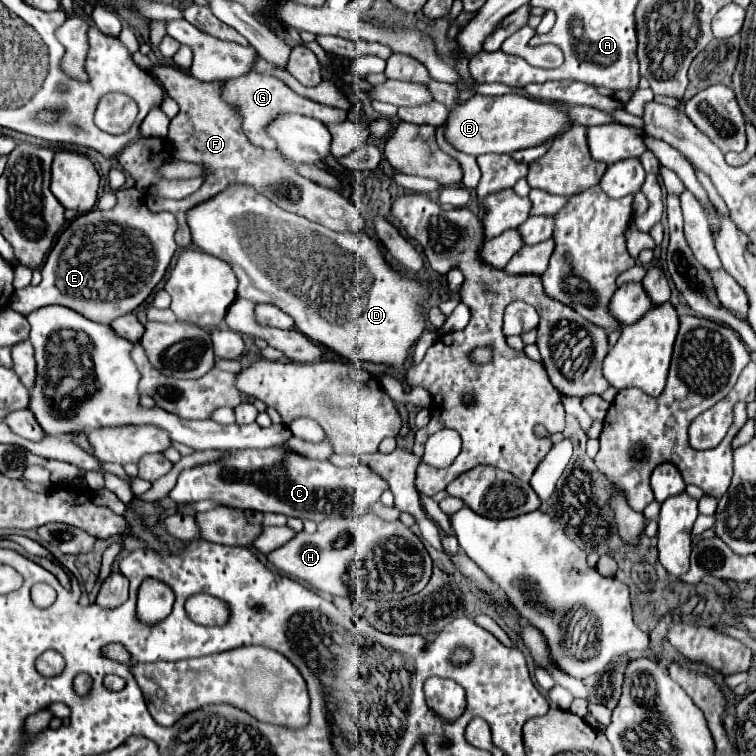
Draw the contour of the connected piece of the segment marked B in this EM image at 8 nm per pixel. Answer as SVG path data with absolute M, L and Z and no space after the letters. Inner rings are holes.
M473 95L469 101L459 105L447 119L445 137L455 149L481 155L481 153L513 153L519 149L543 145L553 141L555 137L563 135L573 121L565 111L563 101L545 101L545 99L531 99L525 95L501 95L501 97L483 97Z

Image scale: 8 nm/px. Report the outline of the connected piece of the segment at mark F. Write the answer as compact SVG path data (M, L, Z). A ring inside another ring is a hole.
M159 67L157 79L167 91L167 95L175 99L179 105L179 113L171 119L169 135L167 135L173 157L179 161L199 163L207 169L207 173L203 175L201 189L195 191L189 199L171 201L171 199L161 199L151 193L145 195L145 205L151 211L169 211L177 217L177 245L179 247L191 247L191 235L185 223L185 213L191 207L215 197L217 193L237 183L249 185L257 193L271 199L281 209L301 215L309 221L321 223L333 231L355 231L355 233L367 231L367 223L363 215L349 199L345 199L343 195L339 195L337 191L329 187L323 187L299 175L297 169L277 149L265 151L247 141L247 135L243 133L243 125L239 125L239 109L231 109L227 101L221 101L219 97L219 89L223 89L221 81L205 83L191 77L189 71L183 71L177 67Z

